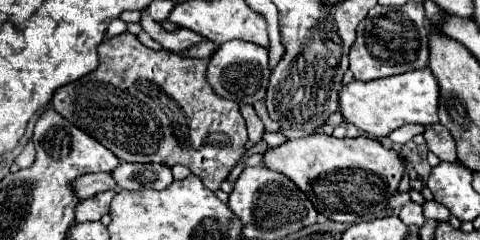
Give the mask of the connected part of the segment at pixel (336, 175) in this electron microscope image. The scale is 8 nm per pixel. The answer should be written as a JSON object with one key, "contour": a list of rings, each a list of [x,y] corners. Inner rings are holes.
{"contour":[[[325,133],[287,139],[285,143],[267,149],[263,153],[263,165],[289,177],[321,215],[339,223],[355,223],[363,215],[379,213],[381,205],[385,207],[395,195],[405,169],[401,155],[375,139],[337,139]]]}

